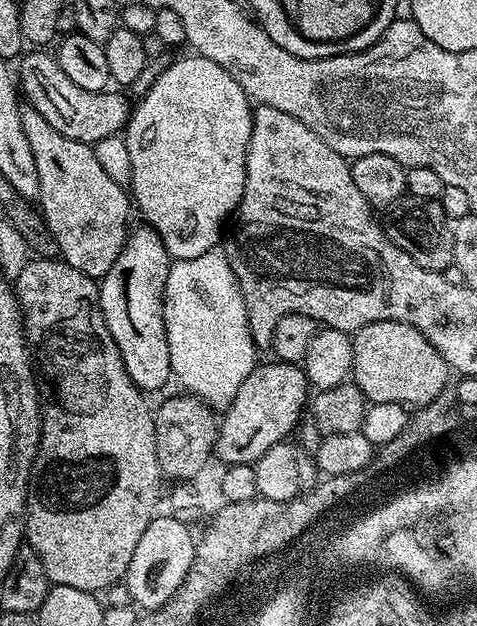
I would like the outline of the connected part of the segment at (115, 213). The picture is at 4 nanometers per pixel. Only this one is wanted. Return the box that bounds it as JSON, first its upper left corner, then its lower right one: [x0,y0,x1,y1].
[20,107,130,278]

